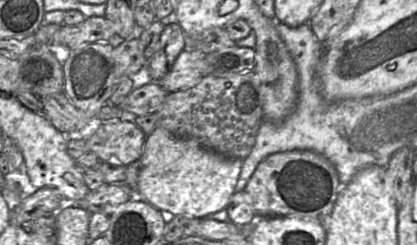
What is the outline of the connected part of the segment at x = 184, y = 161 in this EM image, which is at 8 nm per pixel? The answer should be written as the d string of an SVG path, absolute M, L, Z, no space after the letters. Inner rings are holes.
M156 128L146 137L141 157L141 170L138 178L136 196L145 200L158 210L167 210L176 216L205 218L225 209L239 179L243 160L224 156L212 151L195 139L175 136L165 128Z

